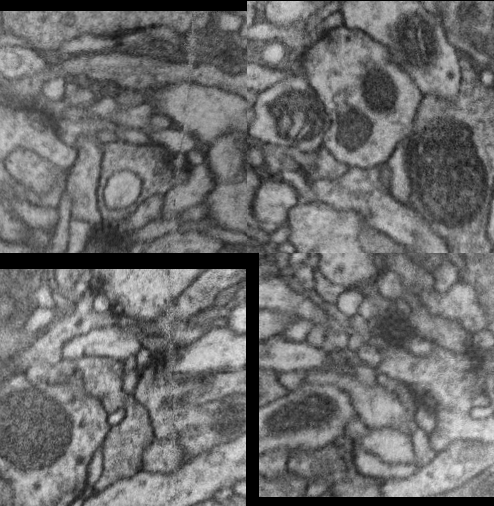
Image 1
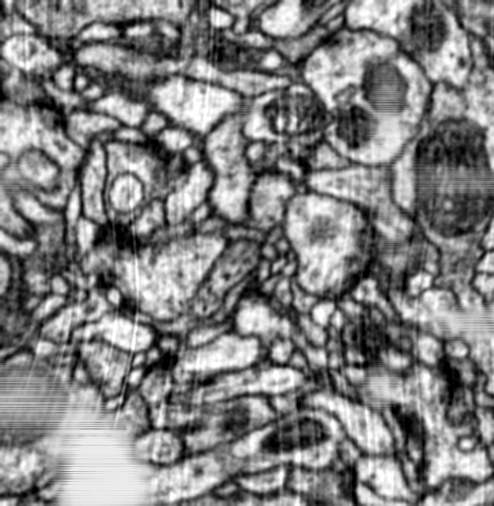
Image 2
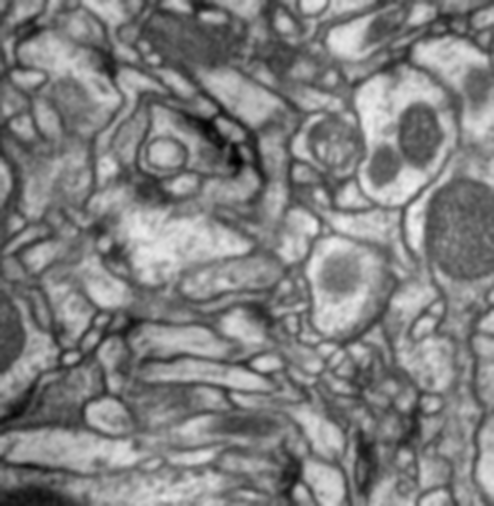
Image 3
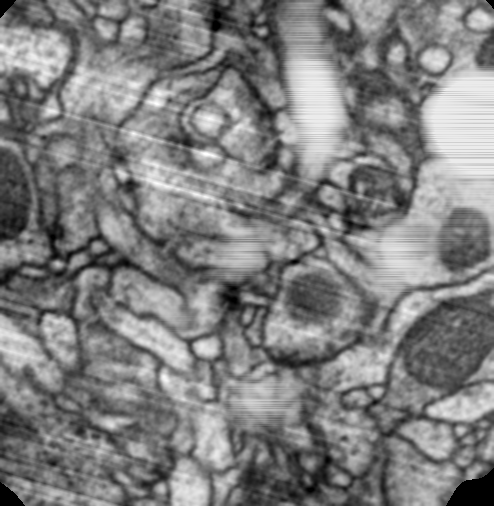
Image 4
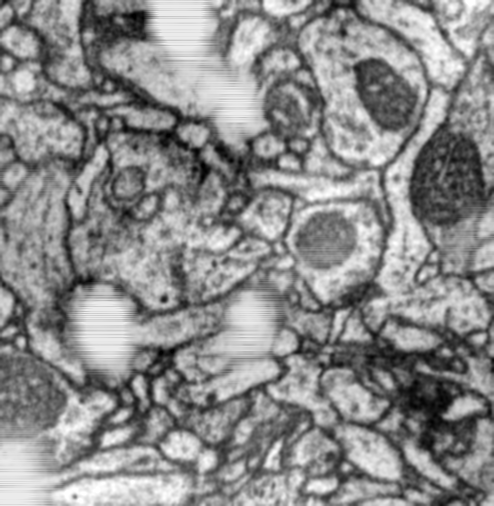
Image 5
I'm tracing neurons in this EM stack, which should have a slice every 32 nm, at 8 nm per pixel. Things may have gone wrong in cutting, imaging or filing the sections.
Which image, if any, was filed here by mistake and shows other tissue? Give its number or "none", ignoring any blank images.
none

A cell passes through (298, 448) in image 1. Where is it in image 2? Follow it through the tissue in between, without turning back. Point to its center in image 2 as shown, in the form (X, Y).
(310, 441)

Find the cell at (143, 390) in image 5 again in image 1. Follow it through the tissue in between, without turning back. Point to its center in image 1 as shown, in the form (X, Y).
(129, 379)

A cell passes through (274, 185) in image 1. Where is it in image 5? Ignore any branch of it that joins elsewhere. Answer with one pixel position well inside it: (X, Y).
(267, 216)

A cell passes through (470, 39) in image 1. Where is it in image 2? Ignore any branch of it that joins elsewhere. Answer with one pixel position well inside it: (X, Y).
(483, 6)

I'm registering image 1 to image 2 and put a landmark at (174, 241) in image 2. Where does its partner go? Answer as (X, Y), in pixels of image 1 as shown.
(166, 235)

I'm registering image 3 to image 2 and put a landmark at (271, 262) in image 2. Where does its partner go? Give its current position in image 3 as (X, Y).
(284, 295)

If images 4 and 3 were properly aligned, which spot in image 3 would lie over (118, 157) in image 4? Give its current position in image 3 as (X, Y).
(95, 233)

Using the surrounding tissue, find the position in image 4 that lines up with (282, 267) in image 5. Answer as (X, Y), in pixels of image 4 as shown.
(260, 286)

